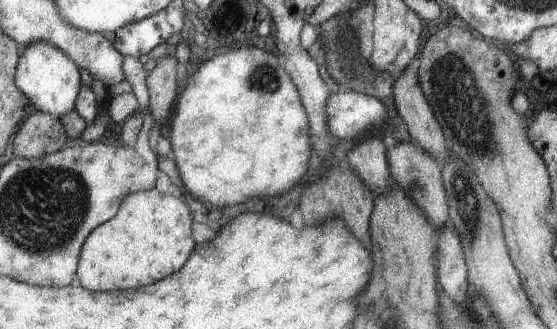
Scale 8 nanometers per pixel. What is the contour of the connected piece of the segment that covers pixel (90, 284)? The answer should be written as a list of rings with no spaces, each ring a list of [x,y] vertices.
[[[155,187],[127,195],[115,217],[98,225],[85,241],[77,271],[80,285],[96,292],[142,288],[181,269],[196,247],[191,239],[191,225],[194,223],[185,202],[173,195],[163,195]]]

